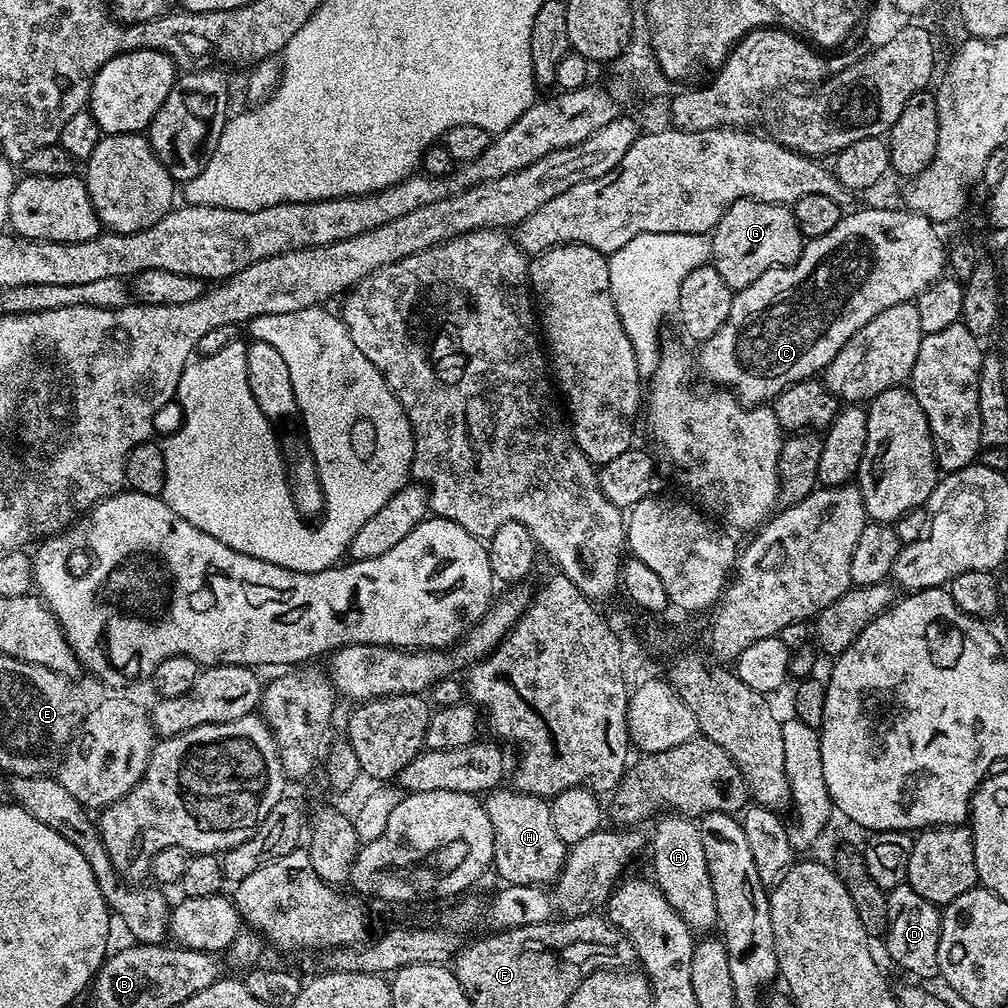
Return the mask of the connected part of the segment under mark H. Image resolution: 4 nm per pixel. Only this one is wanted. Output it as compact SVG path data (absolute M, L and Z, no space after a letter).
M501 786L487 793L482 803L493 826L494 872L496 870L504 879L503 883L551 885L564 868L566 846L554 831L549 801L542 796L531 796L511 787Z

